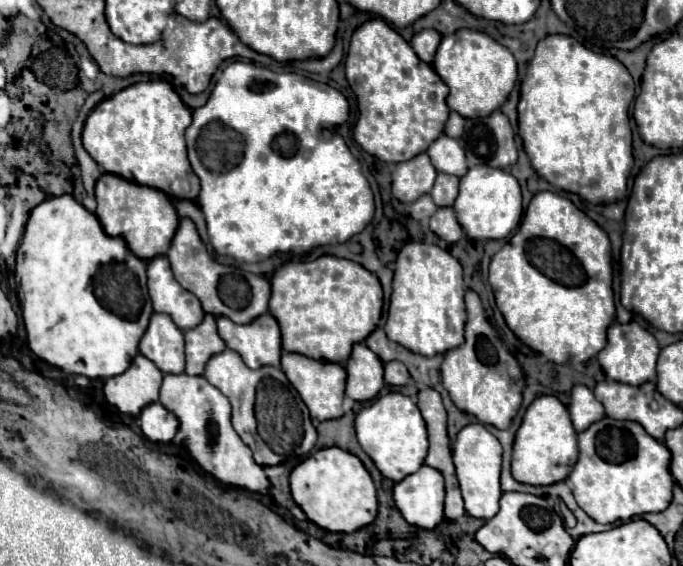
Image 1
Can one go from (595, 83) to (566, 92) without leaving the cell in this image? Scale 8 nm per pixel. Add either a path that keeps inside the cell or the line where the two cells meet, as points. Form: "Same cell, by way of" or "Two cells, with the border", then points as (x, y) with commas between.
Same cell, by way of (591, 85)

